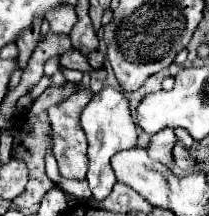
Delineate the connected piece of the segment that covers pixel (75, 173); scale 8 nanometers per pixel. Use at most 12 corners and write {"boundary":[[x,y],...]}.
{"boundary":[[91,90],[49,108],[63,178],[85,180],[87,140],[79,112]]}

